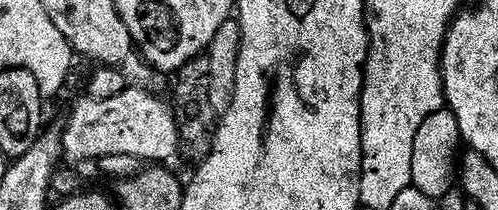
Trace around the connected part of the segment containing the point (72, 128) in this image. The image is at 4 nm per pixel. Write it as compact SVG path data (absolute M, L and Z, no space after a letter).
M127 86L116 98L91 100L83 98L74 104L70 117L66 120L66 128L62 133L62 155L65 163L82 164L85 160L99 162L108 155L128 154L141 162L170 162L173 156L179 155L178 122L174 119L174 109L158 96L153 96L150 90L142 86Z

